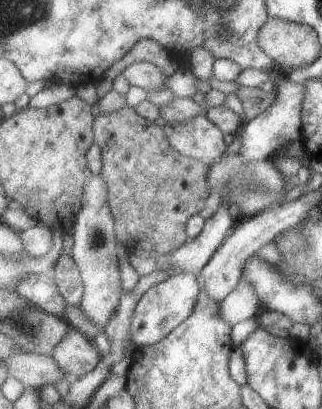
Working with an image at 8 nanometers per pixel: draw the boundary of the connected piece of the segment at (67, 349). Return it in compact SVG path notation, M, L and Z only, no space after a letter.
M70 326L68 335L54 348L53 358L72 379L94 372L103 356L85 333Z

